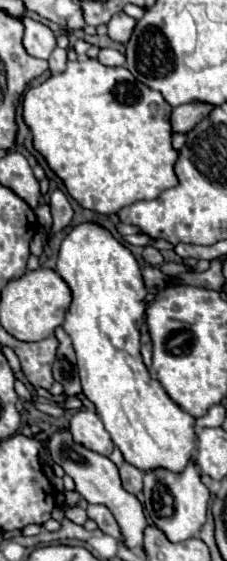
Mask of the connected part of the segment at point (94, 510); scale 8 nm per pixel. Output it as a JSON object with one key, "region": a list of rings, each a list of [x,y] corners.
{"region":[[[89,504],[87,506],[87,516],[97,522],[99,530],[103,534],[113,536],[115,540],[119,540],[119,526],[115,526],[115,518],[113,518],[111,510],[107,510],[105,506],[99,506],[99,504]]]}

